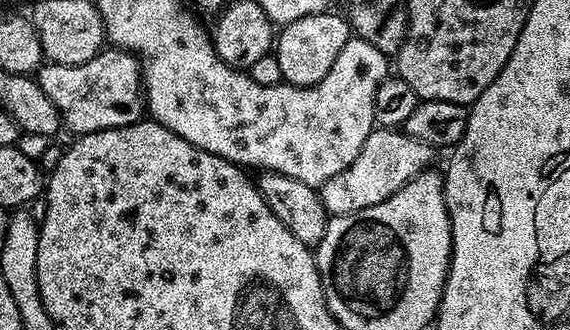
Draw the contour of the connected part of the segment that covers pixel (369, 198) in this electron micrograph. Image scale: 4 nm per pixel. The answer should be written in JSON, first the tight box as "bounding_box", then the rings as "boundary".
{"bounding_box":[319,129,432,215],"boundary":[[[372,129],[357,160],[353,160],[353,164],[349,164],[345,172],[339,172],[337,176],[333,176],[333,180],[322,186],[319,199],[325,204],[328,215],[360,214],[365,208],[381,204],[389,195],[397,193],[409,180],[428,169],[432,165],[431,154],[432,147],[408,137],[398,129]]]}

